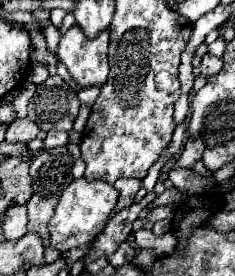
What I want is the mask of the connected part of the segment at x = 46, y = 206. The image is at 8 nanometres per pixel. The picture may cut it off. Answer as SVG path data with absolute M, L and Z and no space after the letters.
M55 147L51 151L41 151L33 163L31 163L31 177L33 177L33 197L27 201L27 209L29 209L29 223L27 223L27 231L37 233L43 239L43 245L49 247L49 221L53 217L55 205L59 203L59 197L63 193L63 187L69 185L73 181L71 175L73 169L73 159L67 151L67 147Z

